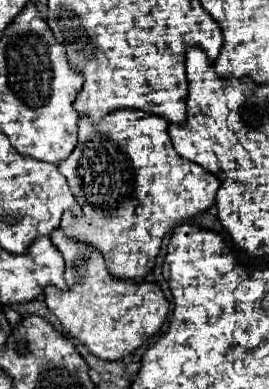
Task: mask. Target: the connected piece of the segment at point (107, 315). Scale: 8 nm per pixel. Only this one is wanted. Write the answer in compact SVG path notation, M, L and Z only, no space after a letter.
M59 228L49 238L65 258L65 280L69 290L49 286L45 288L45 302L71 338L85 344L93 356L113 362L143 346L151 338L147 332L161 330L169 312L169 302L157 284L135 284L111 278L99 252L67 240Z

